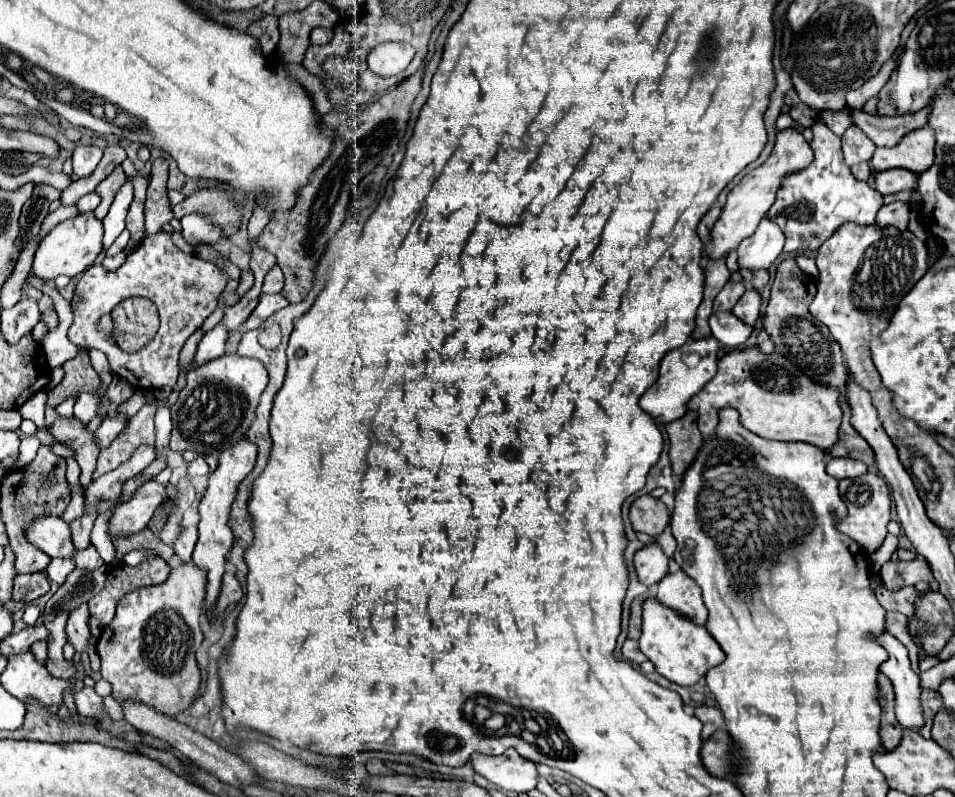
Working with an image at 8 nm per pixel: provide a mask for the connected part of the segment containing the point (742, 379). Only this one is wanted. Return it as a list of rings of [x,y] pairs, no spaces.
[[[750,347],[726,353],[720,359],[716,377],[706,383],[696,397],[692,397],[692,405],[688,403],[688,409],[698,415],[698,429],[704,441],[716,439],[718,413],[726,407],[734,407],[738,413],[742,413],[742,425],[764,439],[806,441],[820,449],[828,449],[838,441],[838,427],[842,421],[842,409],[836,395],[836,389],[828,389],[806,379],[780,353],[774,351],[764,355],[758,351],[758,347]]]

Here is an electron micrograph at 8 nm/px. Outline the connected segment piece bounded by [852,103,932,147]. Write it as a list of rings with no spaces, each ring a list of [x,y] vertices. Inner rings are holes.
[[[928,103],[924,109],[920,109],[916,113],[906,113],[900,117],[880,117],[880,115],[876,117],[876,115],[868,115],[864,111],[854,111],[852,117],[854,117],[854,123],[872,139],[874,145],[892,147],[908,131],[924,127],[928,123],[930,111],[932,111],[932,103]]]

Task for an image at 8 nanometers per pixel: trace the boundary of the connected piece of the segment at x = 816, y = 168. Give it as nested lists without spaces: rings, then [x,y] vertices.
[[[822,117],[812,125],[814,139],[814,161],[810,167],[792,173],[784,179],[774,205],[768,211],[768,219],[780,225],[786,245],[784,253],[798,253],[798,251],[816,251],[842,223],[852,221],[860,225],[872,225],[874,215],[882,206],[883,196],[871,188],[868,183],[854,179],[850,167],[844,165],[840,137],[834,135],[828,125],[824,125]]]

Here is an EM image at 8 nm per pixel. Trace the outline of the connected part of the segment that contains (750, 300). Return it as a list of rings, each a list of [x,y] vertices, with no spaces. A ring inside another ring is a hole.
[[[748,289],[742,299],[736,303],[736,307],[732,309],[732,313],[744,321],[746,325],[754,327],[758,315],[760,315],[760,293],[756,293],[754,289]]]

